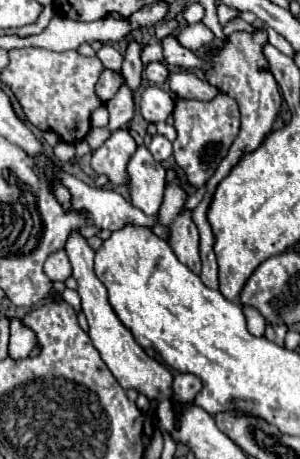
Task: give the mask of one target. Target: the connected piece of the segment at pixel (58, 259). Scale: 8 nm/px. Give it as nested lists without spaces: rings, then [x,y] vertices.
[[[56,251],[52,253],[46,263],[44,263],[44,273],[52,279],[52,281],[66,281],[72,275],[72,265],[68,261],[66,251]]]

